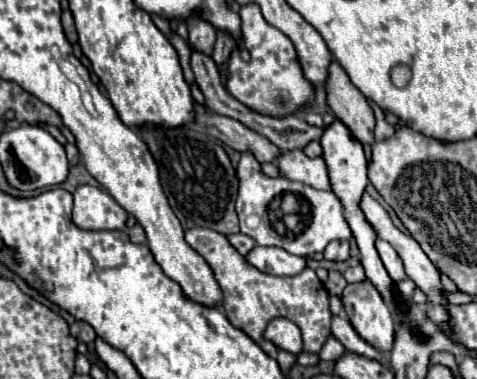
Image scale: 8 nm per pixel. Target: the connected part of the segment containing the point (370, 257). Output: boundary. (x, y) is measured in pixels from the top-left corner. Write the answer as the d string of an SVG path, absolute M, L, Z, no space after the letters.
M336 119L330 127L326 127L322 139L322 159L326 161L326 167L328 167L328 175L330 175L330 187L332 191L336 193L336 197L340 199L342 207L344 207L344 213L346 213L346 221L354 233L354 239L358 243L358 249L360 249L360 259L362 259L362 265L366 269L366 279L378 289L378 293L382 295L382 299L396 307L396 309L406 309L404 307L404 301L402 301L402 295L396 293L396 283L390 279L388 271L384 269L384 263L376 251L376 239L378 239L378 233L376 229L368 223L364 211L360 209L360 199L362 199L362 193L366 191L366 185L368 185L368 175L366 175L366 169L368 169L368 163L366 163L366 157L364 157L364 149L362 149L362 143L358 139L354 139L354 135Z

